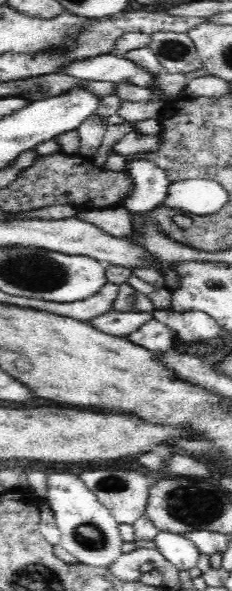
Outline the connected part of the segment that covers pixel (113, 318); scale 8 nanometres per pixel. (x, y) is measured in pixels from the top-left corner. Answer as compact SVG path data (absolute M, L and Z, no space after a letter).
M110 310L104 315L86 321L94 328L115 336L127 336L143 323L153 318L152 312L116 311Z

